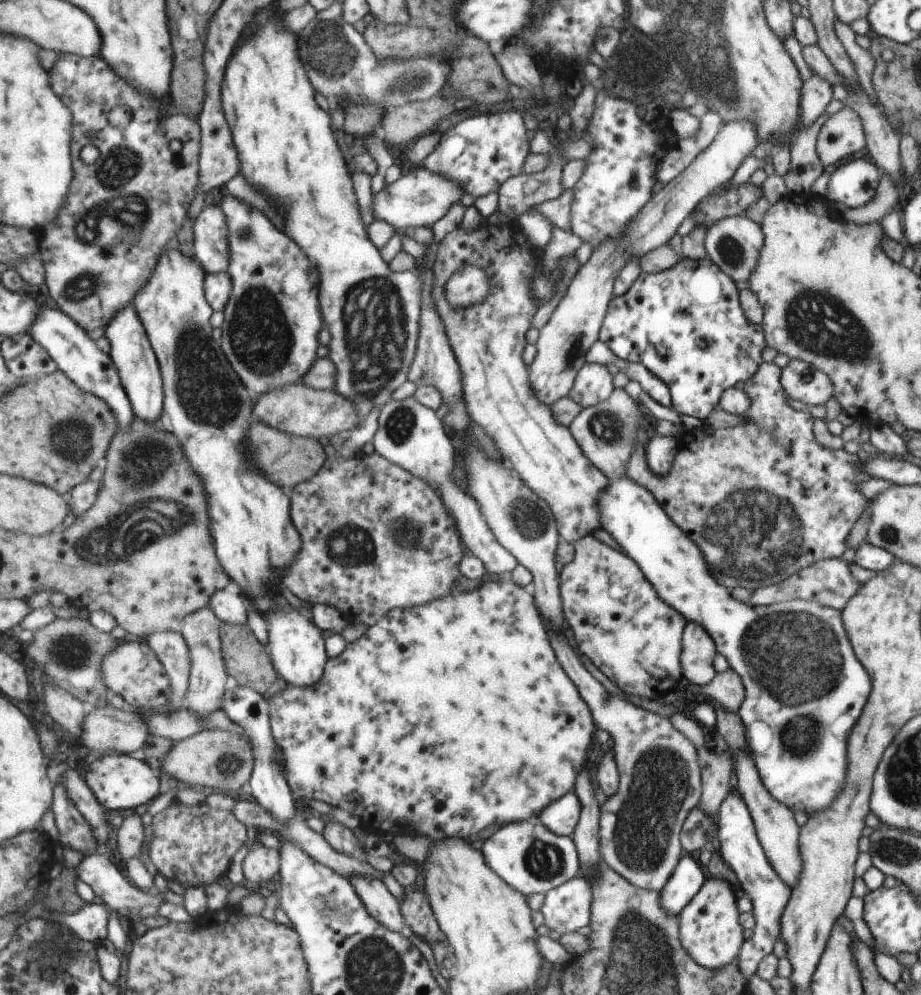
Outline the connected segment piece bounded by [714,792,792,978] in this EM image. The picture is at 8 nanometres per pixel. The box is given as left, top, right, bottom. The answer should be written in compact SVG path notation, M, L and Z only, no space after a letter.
M731 792L721 802L716 812L715 847L721 854L724 862L736 874L741 888L752 904L752 915L755 921L754 928L744 946L741 946L737 964L745 978L756 972L757 966L764 957L767 957L775 948L777 940L780 939L780 918L784 914L785 905L792 897L792 889L781 882L777 872L773 870L772 864L765 855L764 848L756 836L755 823L752 821L751 811L745 806L744 799Z

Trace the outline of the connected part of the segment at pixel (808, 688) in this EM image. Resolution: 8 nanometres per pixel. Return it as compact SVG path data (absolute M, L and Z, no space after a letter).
M630 478L609 481L609 486L597 498L597 512L601 529L619 544L625 555L636 562L659 597L681 614L687 623L699 624L699 628L705 630L713 641L715 652L723 655L729 669L741 679L744 697L737 714L765 790L790 811L801 810L809 816L825 810L843 788L847 768L847 736L870 692L869 677L853 654L843 630L840 610L801 599L754 607L737 602L711 576L700 547L669 520L651 492Z

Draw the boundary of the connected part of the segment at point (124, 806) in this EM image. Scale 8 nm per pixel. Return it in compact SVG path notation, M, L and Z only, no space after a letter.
M129 754L102 755L88 766L89 770L86 772L85 780L108 813L135 810L137 806L150 804L161 793L159 777L155 776L153 768L149 765L147 760L137 760Z

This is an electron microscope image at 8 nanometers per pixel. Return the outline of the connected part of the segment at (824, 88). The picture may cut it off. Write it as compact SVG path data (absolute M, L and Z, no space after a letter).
M815 73L805 80L804 88L801 89L801 118L798 131L813 124L825 113L823 110L832 99L831 89L829 82Z

